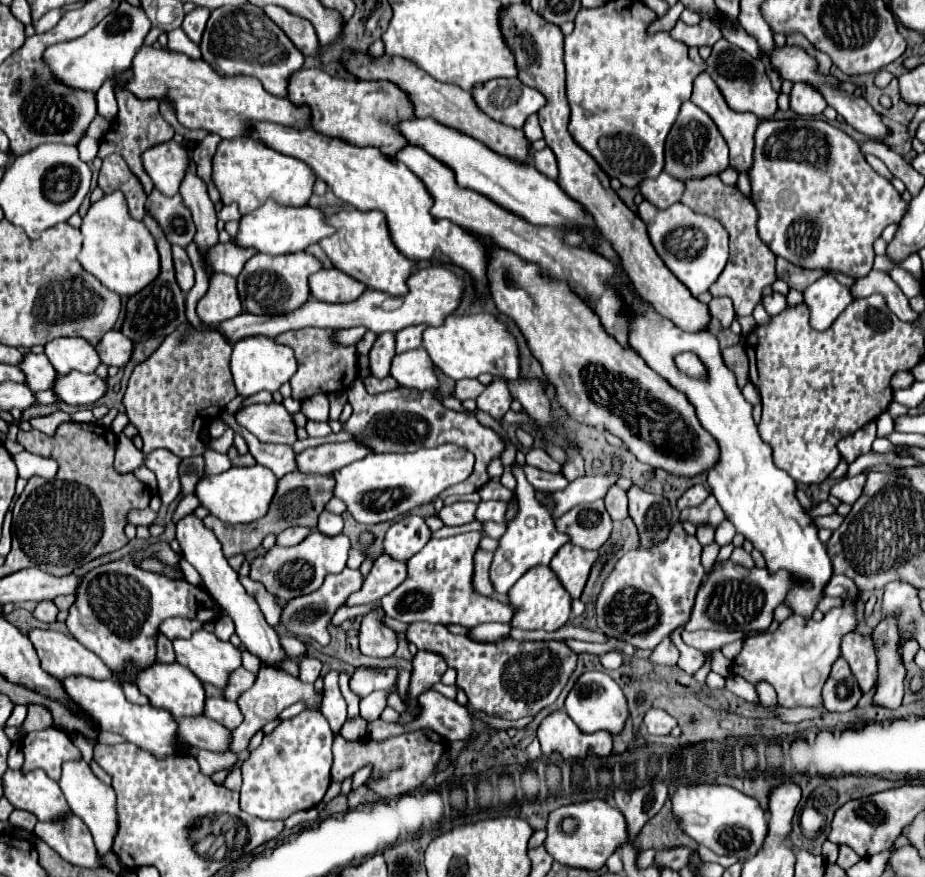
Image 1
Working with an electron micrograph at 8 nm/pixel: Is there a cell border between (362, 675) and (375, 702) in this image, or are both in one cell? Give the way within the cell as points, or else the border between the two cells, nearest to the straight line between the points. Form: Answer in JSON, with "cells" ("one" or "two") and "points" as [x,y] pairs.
{"cells":"two","points":[[362,699],[366,697],[366,695],[369,695],[370,693],[379,690],[388,690],[396,685]]}

